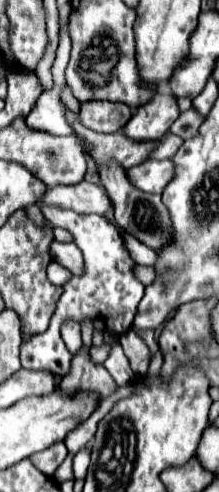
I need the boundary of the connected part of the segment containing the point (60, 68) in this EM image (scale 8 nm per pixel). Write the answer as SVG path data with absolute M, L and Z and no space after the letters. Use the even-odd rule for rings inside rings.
M69 21L63 25L63 29L59 33L57 57L51 67L53 87L39 95L35 109L31 109L31 113L27 115L27 123L29 123L29 127L33 127L37 131L51 131L53 135L73 135L77 139L77 143L83 147L83 137L69 125L69 121L65 117L67 107L61 99L61 93L65 89L65 67L67 67L69 53L71 53L71 37L69 37L67 25L69 25Z

